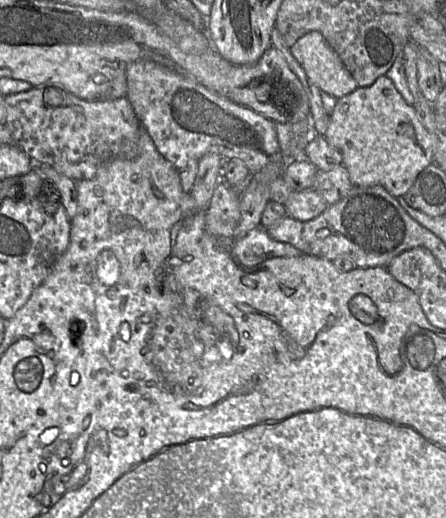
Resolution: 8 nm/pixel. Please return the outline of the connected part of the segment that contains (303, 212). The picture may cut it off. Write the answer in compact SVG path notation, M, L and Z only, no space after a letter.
M314 189L292 191L283 205L288 215L299 221L314 219L329 206Z

